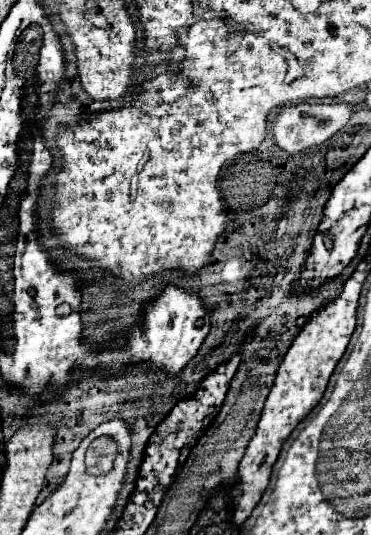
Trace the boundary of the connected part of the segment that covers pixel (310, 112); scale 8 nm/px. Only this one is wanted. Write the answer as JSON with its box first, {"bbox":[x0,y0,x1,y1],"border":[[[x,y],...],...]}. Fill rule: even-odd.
{"bbox":[273,102,351,154],"border":[[[305,102],[305,104],[285,106],[273,120],[273,138],[281,150],[295,154],[329,140],[347,124],[349,116],[351,116],[349,104],[307,104]]]}

